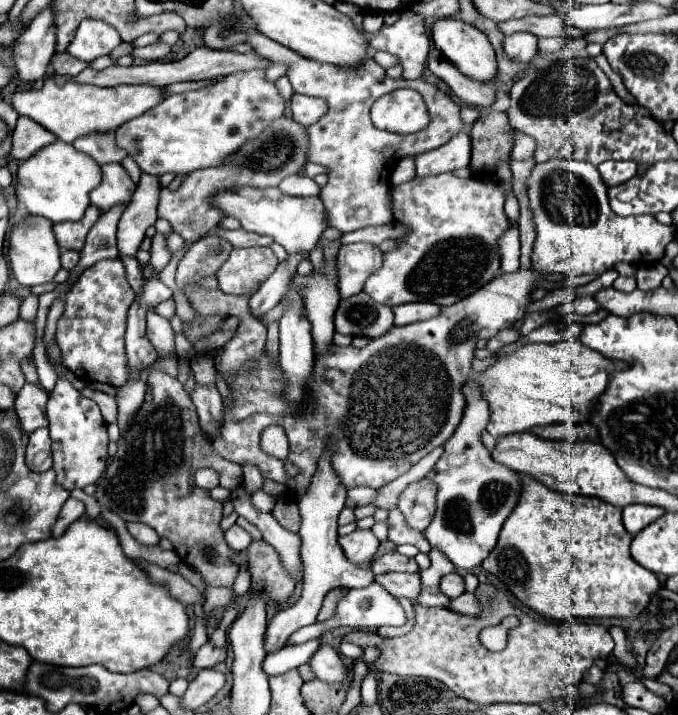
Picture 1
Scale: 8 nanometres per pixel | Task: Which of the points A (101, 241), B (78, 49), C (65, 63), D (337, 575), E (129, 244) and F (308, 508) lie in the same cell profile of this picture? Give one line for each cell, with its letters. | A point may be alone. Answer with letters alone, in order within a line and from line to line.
A
B
C
D F
E

